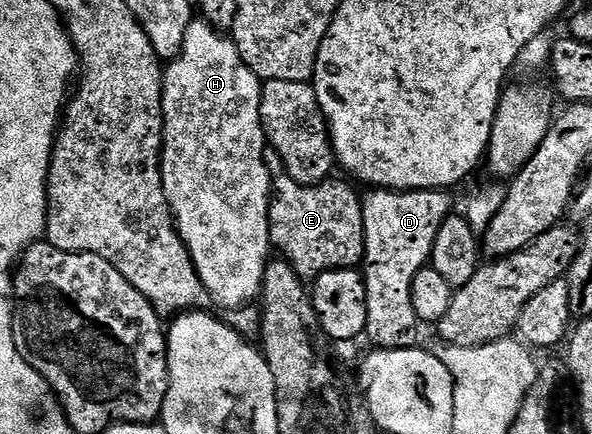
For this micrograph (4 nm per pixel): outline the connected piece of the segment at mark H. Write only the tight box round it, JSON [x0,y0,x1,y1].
[161,18,272,310]

